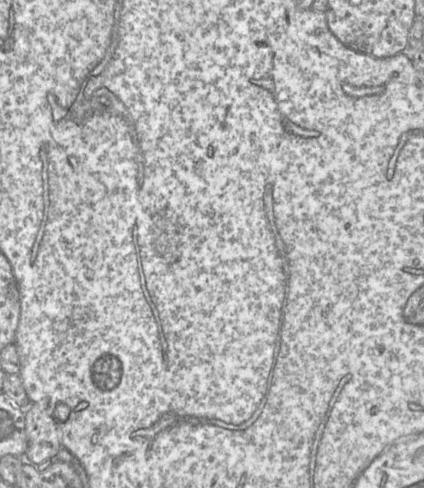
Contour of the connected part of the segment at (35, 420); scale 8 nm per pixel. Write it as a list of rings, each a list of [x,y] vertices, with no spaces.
[[[39,403],[30,404],[24,411],[28,440],[24,459],[33,465],[53,459],[62,448],[60,433],[53,419]]]

